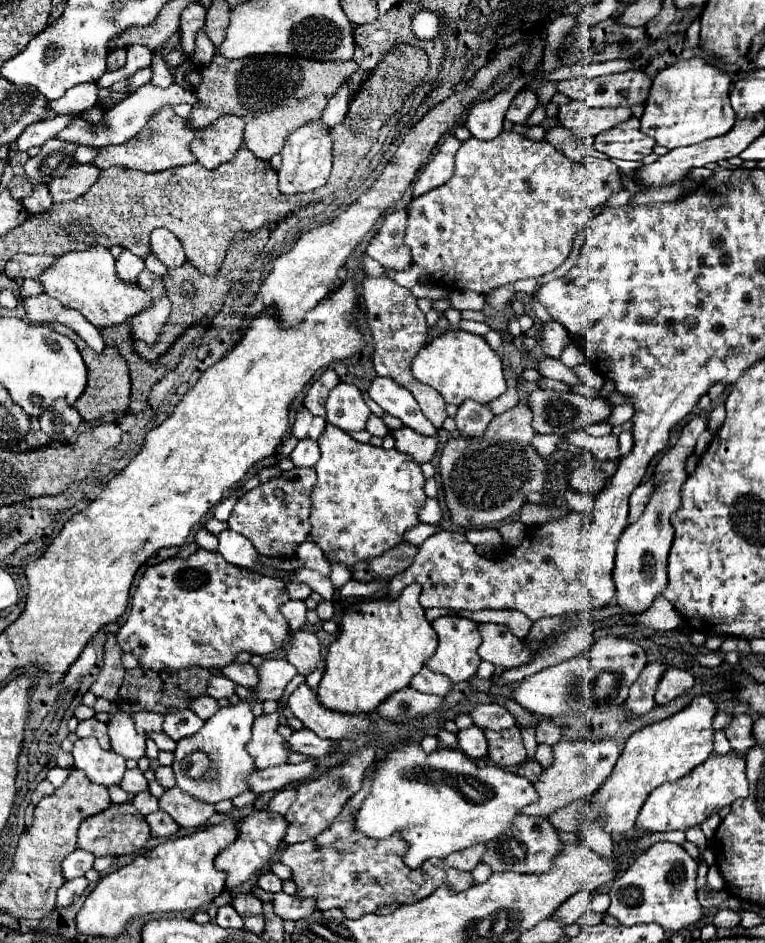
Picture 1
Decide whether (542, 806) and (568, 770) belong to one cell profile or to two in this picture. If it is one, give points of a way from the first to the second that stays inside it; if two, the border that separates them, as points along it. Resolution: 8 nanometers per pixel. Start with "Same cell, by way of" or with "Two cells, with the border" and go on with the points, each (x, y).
Same cell, by way of (554, 788)

